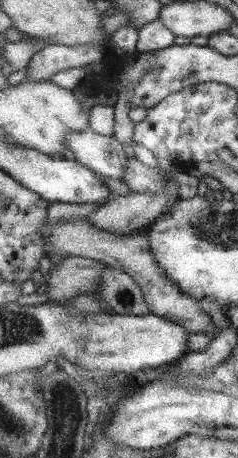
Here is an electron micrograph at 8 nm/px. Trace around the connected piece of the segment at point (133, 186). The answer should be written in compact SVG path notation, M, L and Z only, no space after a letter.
M136 158L128 160L128 170L122 178L122 182L128 184L128 188L134 193L161 192L164 180L164 173L160 169L150 168Z

